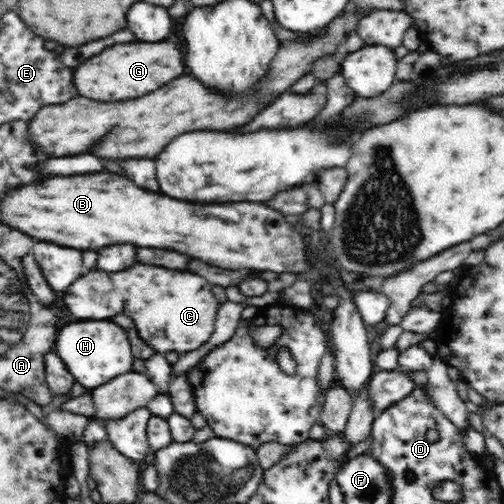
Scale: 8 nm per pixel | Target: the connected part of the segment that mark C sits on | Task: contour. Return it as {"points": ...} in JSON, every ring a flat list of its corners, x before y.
{"points":[[136,264,124,272,90,272,78,278,62,300,74,318,84,320,104,320,116,316,116,312,130,312,142,340,156,353,172,356,198,350,210,340,221,305,211,288,202,276,190,272]]}

